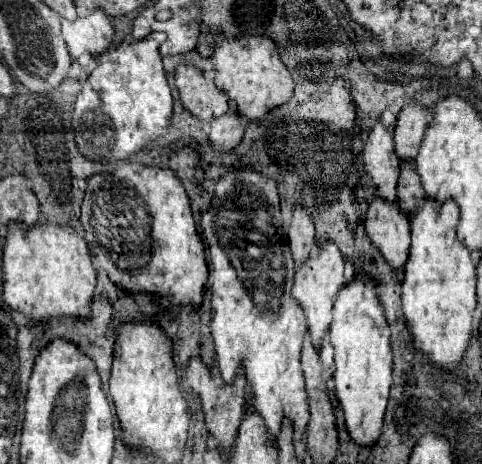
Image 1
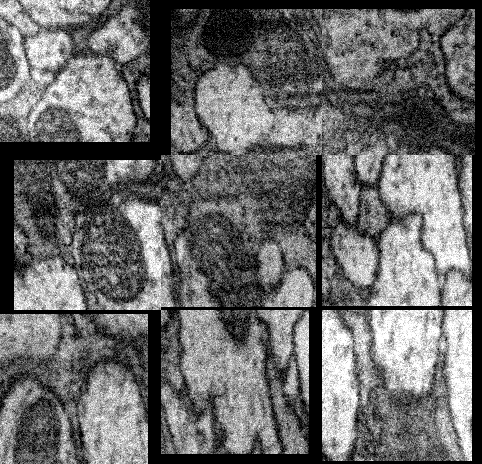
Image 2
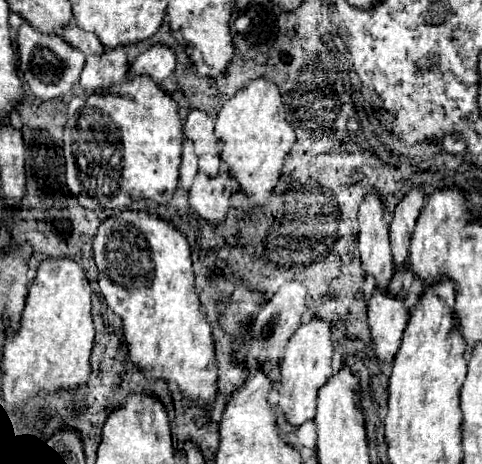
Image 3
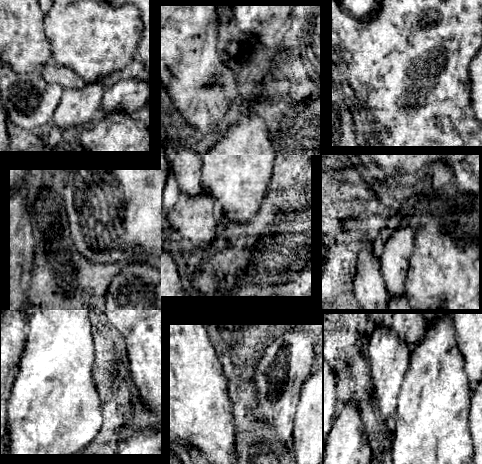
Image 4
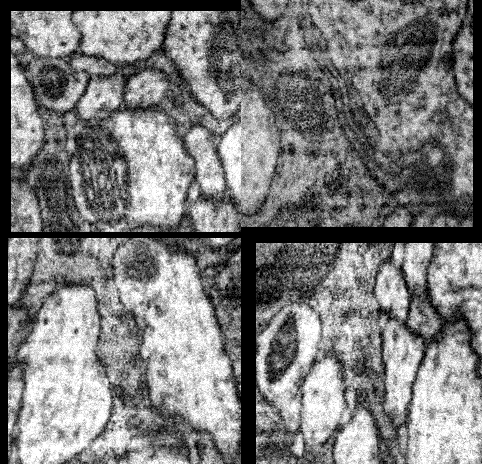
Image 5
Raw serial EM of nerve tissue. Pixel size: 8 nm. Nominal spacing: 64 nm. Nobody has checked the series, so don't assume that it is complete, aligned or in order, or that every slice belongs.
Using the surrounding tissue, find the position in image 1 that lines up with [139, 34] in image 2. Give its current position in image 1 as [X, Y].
[182, 31]

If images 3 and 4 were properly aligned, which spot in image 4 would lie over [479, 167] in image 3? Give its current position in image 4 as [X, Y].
[469, 176]

